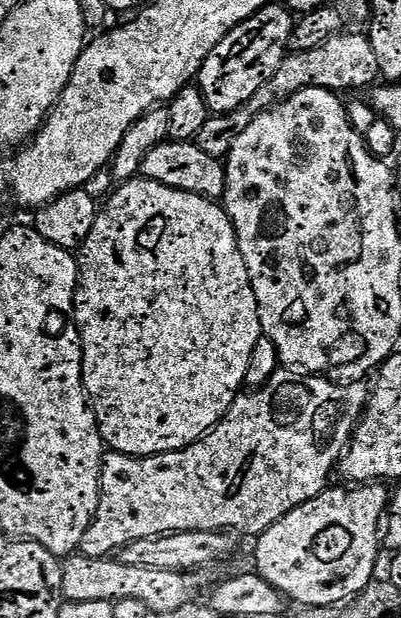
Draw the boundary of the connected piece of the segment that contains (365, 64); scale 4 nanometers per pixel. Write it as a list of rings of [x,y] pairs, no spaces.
[[[338,33],[330,40],[326,40],[326,44],[318,44],[318,48],[290,52],[282,60],[278,72],[274,72],[274,76],[270,76],[270,80],[262,84],[262,88],[254,92],[254,96],[250,96],[246,105],[229,114],[217,114],[206,120],[206,128],[202,128],[198,145],[210,156],[221,160],[227,159],[230,148],[234,148],[234,140],[238,140],[238,136],[242,136],[242,132],[250,128],[250,124],[259,114],[290,100],[290,96],[306,88],[326,88],[345,92],[344,90],[360,90],[368,85],[371,87],[380,78],[374,48],[370,44],[367,33],[348,33]]]

